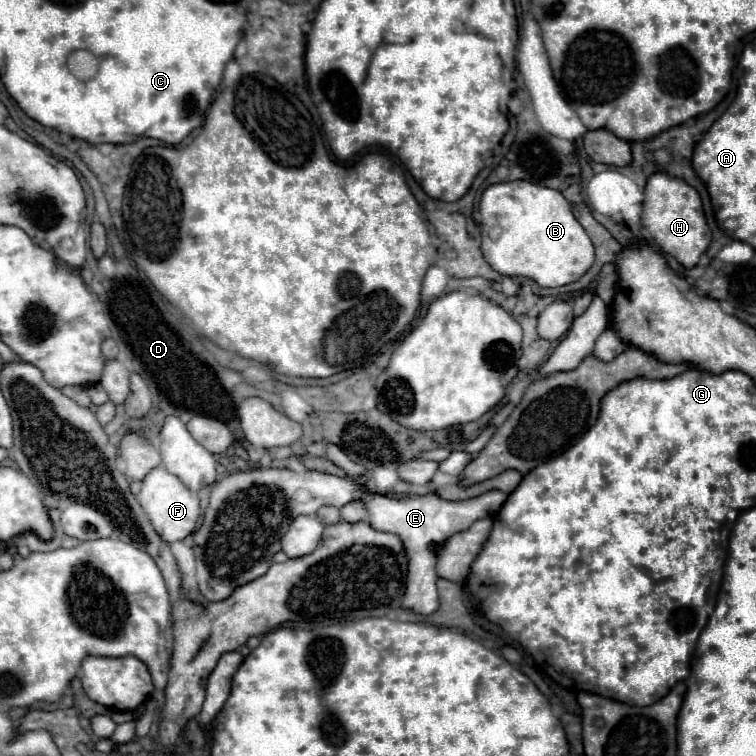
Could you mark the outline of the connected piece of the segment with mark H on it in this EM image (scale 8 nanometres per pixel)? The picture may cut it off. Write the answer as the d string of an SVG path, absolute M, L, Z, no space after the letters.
M656 173L646 183L646 199L642 205L642 225L652 235L654 243L660 251L674 257L686 269L696 267L700 255L708 249L712 241L712 233L706 225L702 213L702 201L694 187L684 183L682 179L670 177L666 173Z

